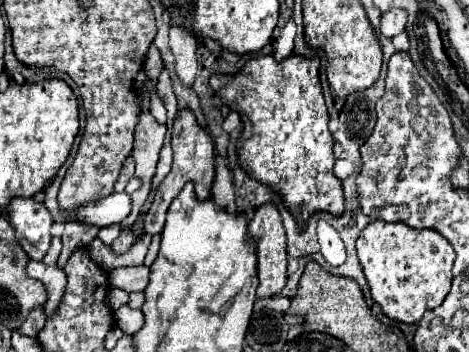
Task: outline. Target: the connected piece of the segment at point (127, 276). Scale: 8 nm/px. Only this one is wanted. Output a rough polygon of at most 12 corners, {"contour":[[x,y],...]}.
{"contour":[[116,268],[108,274],[110,284],[126,292],[142,292],[150,270]]}

